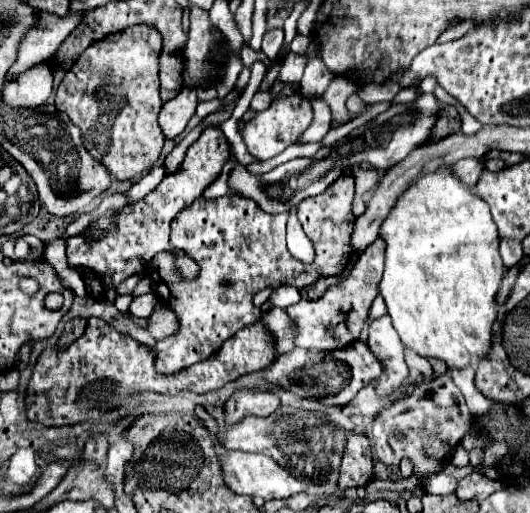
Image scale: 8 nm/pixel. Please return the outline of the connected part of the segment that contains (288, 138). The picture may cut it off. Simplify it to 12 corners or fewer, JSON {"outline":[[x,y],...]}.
{"outline":[[299,92],[273,100],[245,124],[255,160],[273,158],[311,124]]}

